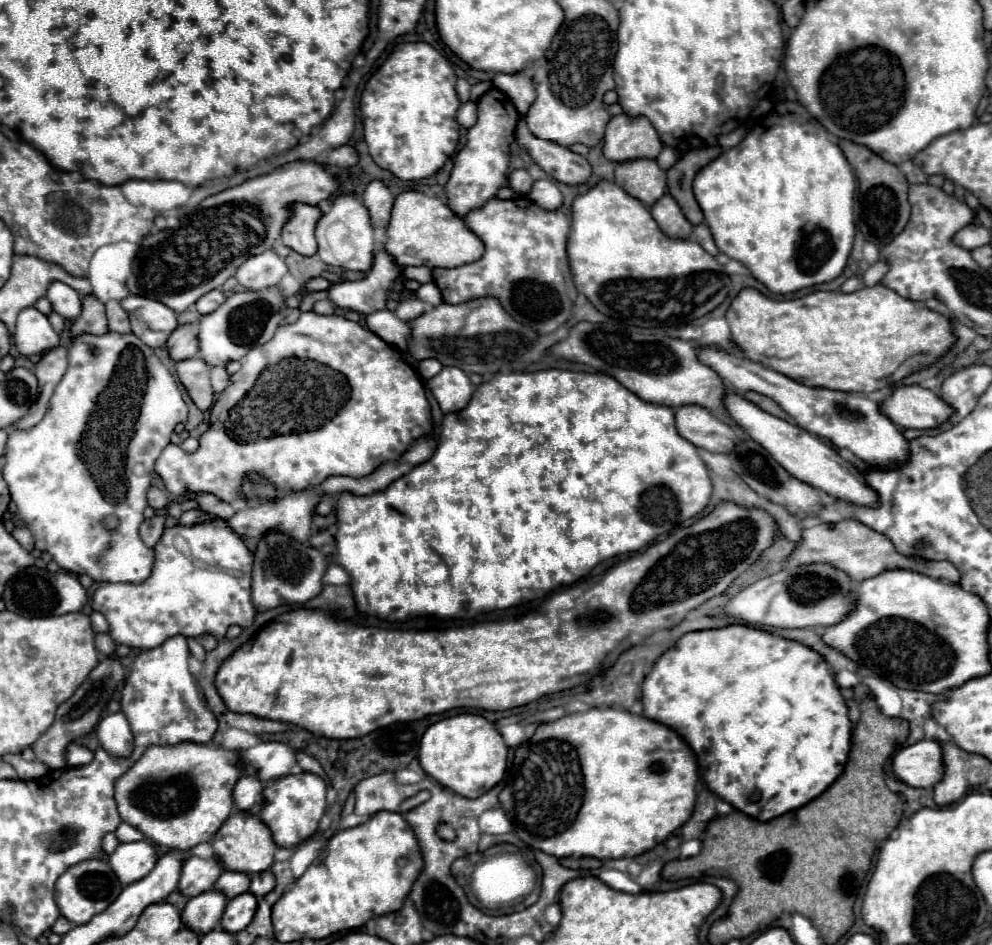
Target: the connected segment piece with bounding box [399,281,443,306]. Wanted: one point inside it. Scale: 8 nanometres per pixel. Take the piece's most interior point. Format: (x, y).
(429, 292)

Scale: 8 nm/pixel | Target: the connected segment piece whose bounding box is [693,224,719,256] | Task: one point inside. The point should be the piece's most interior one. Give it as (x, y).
(701, 233)

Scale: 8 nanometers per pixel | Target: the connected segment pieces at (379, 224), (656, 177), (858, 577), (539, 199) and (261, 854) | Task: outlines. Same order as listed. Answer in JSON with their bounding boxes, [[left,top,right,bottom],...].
[[363,180,393,228],[615,158,667,204],[789,520,959,582],[527,180,563,210],[211,810,275,874]]

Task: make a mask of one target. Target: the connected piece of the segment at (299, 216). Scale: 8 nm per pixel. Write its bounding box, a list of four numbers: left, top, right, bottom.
[281,202,321,256]

